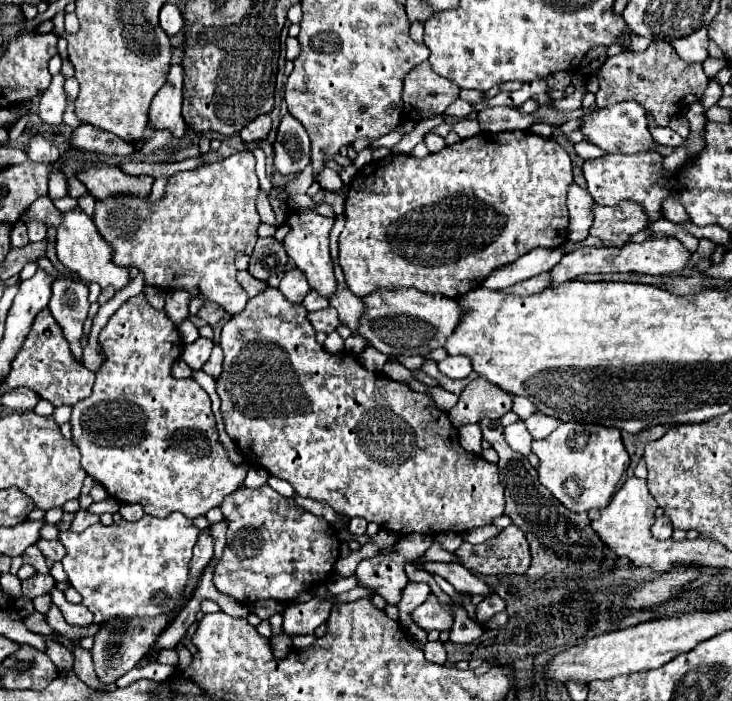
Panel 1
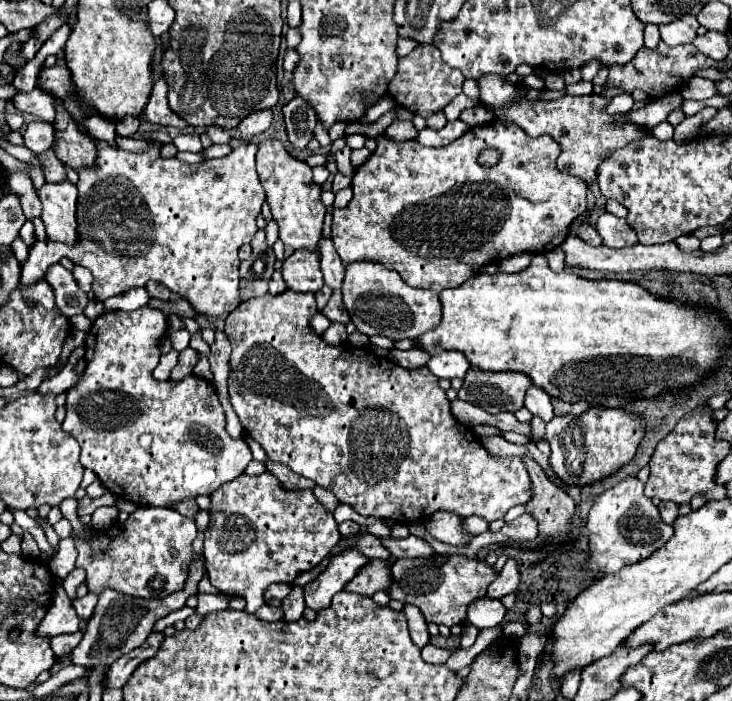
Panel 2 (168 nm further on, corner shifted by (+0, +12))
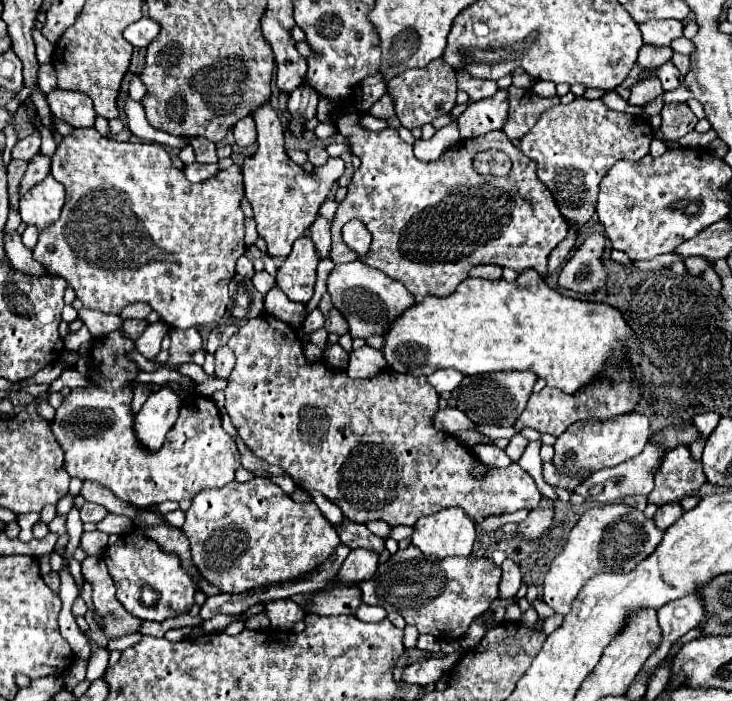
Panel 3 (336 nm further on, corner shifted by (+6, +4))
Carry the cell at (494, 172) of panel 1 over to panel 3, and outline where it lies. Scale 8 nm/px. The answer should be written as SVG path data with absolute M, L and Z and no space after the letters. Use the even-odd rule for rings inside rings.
M348 112L342 114L336 122L342 136L348 138L348 144L352 152L362 160L360 168L354 172L354 178L348 186L348 196L344 202L340 202L340 208L332 220L332 250L330 258L334 264L354 262L360 260L354 250L350 250L342 240L342 226L348 220L360 220L372 234L372 244L368 254L364 256L364 264L382 270L390 278L402 282L420 302L426 296L448 296L456 290L456 286L468 278L468 272L472 266L478 264L496 264L500 268L512 268L514 272L524 270L536 270L542 278L548 274L548 254L556 248L558 242L566 236L566 220L560 216L560 210L556 208L556 202L552 200L552 194L540 180L536 178L536 164L528 160L510 140L504 136L502 130L488 132L486 136L470 138L452 148L446 150L438 160L434 162L422 162L414 156L412 146L402 142L398 132L392 128L386 128L382 132L368 132L358 126L360 114ZM482 150L502 150L512 160L512 172L506 178L494 178L486 180L480 176L472 160Z

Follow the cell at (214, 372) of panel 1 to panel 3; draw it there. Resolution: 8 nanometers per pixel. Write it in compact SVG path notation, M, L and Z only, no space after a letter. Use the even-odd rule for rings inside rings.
M224 346L224 348L216 350L214 358L216 358L216 376L218 378L228 378L230 372L234 370L234 364L236 364L234 352L228 346Z

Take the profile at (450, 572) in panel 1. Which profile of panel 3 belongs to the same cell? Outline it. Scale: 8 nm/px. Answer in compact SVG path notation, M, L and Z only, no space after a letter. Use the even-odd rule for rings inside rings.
M344 518L342 524L336 526L336 532L340 536L340 542L348 548L372 548L378 554L384 550L384 538L370 534L364 524L356 524Z

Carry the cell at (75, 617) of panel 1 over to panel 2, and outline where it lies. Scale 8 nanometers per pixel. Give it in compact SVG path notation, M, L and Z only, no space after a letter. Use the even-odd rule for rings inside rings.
M88 593L84 598L74 598L74 600L72 600L72 608L76 610L76 614L78 614L80 618L86 620L86 618L92 616L92 610L94 610L97 602L98 598L96 598L96 596L90 596L90 593Z

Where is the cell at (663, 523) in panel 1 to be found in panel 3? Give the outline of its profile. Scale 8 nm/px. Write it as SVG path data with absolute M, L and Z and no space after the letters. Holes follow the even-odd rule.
M676 502L676 504L664 504L664 506L658 508L658 512L656 512L656 516L654 516L654 522L656 522L656 526L658 526L660 530L666 530L666 528L670 528L682 514L684 514L684 508L682 508L678 502Z

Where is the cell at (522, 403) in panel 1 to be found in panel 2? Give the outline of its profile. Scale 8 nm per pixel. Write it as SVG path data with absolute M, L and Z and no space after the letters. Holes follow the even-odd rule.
M530 386L524 398L524 406L534 414L540 416L544 422L550 422L554 418L554 408L550 402L550 396L546 396L546 392L542 392L540 388Z

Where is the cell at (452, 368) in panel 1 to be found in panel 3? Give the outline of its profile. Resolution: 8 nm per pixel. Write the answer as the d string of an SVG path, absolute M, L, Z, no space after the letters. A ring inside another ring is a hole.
M436 370L432 376L428 376L428 382L438 394L444 394L444 392L452 392L462 382L462 378L464 376L456 370Z

